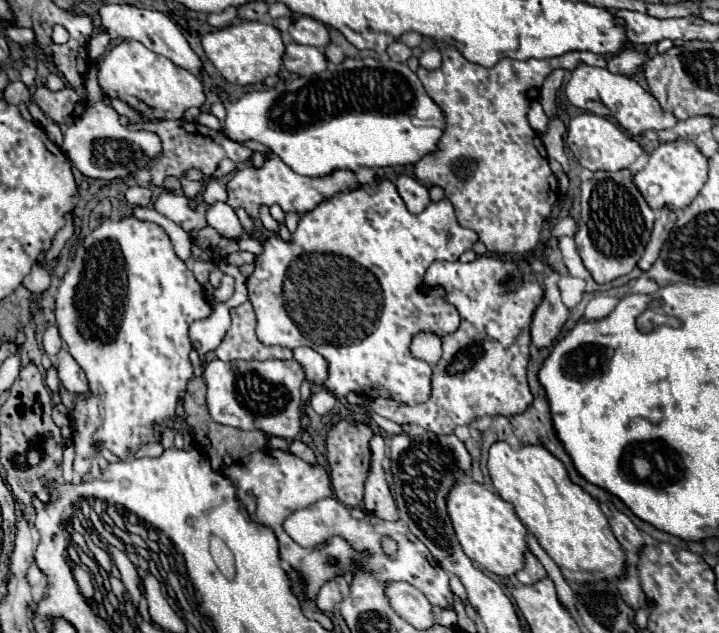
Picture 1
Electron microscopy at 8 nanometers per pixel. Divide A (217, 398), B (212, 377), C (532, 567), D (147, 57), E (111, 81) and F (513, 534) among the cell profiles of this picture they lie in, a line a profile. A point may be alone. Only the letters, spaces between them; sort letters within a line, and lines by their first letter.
A B
C
D E
F

